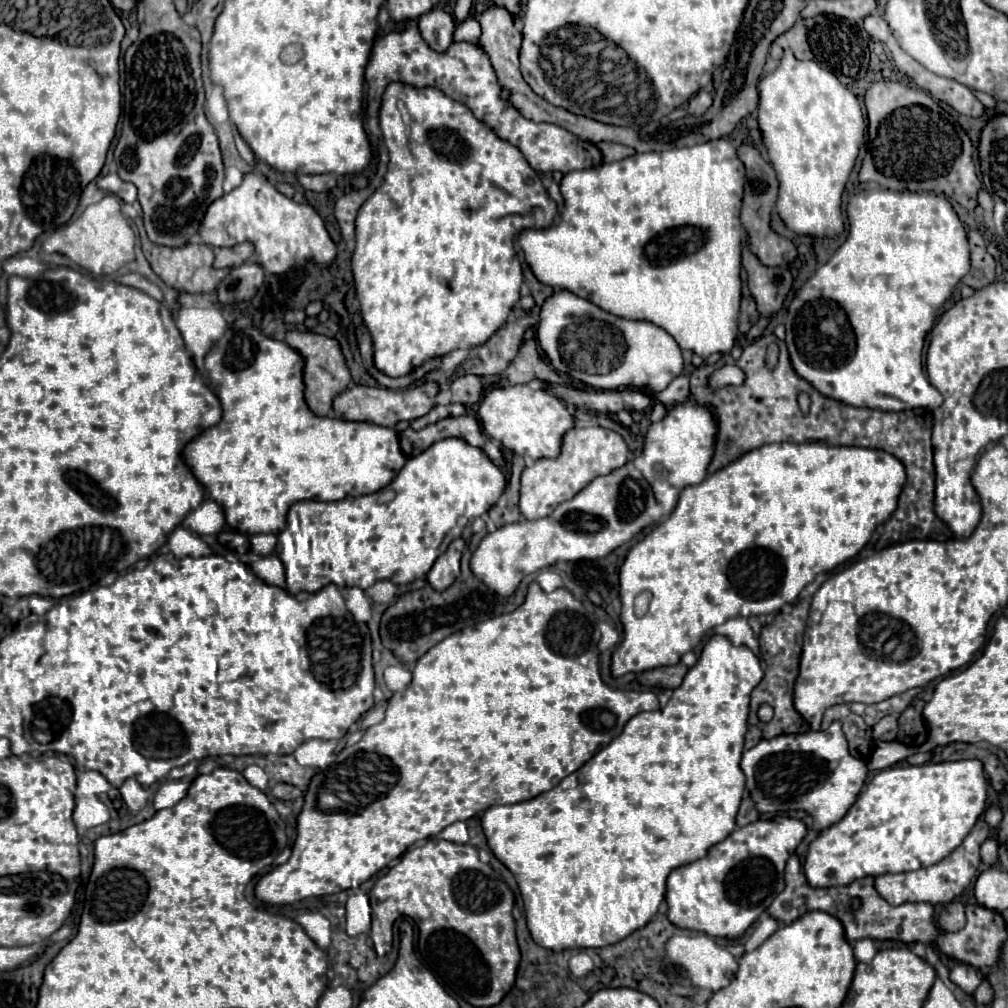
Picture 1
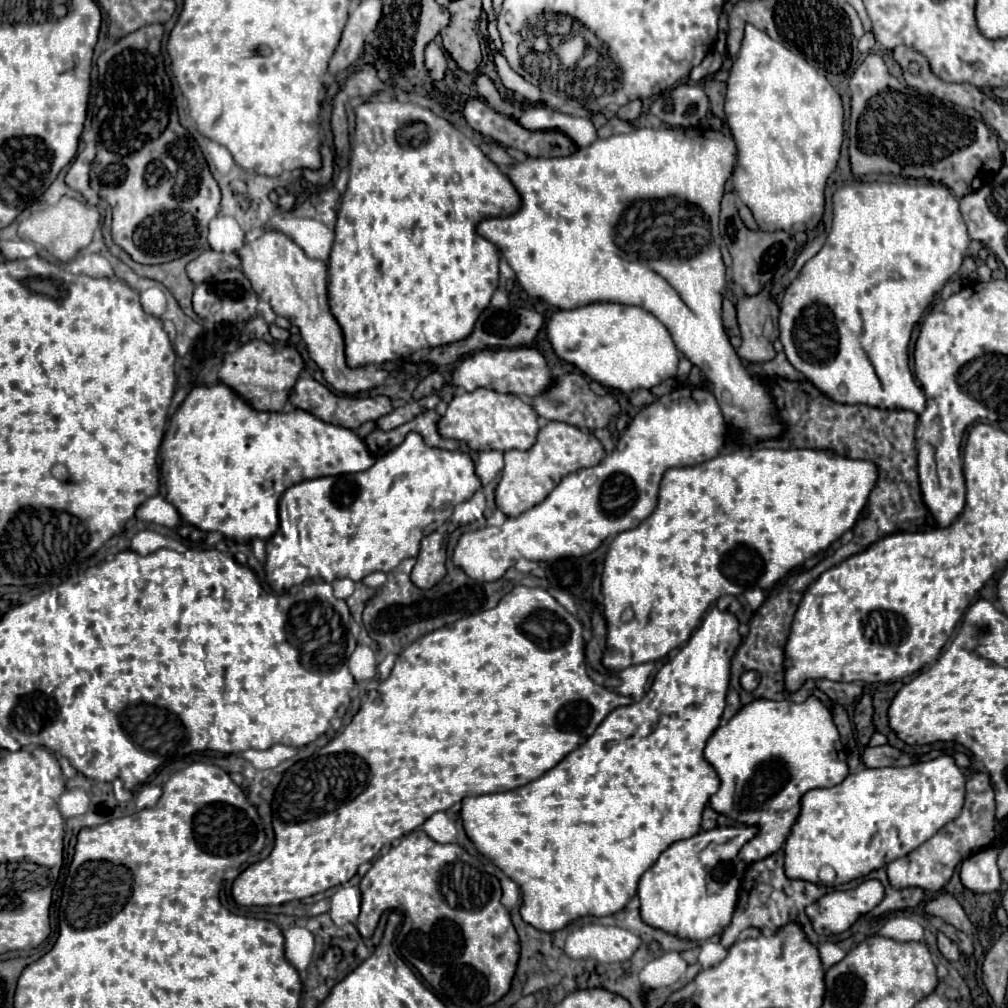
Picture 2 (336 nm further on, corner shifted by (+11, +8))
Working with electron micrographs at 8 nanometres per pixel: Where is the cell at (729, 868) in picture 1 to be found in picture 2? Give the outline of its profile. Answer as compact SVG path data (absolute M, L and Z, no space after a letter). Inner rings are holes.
M733 826L673 842L639 880L637 896L643 922L683 940L707 940L721 934L733 918L737 890L747 868L737 854L755 834L753 826Z

